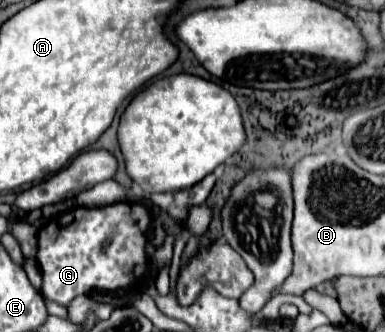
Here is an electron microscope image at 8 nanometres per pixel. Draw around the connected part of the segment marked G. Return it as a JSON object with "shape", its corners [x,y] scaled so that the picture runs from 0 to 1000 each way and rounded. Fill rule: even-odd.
{"shape":[[[299,611],[299,617],[278,617],[278,623],[247,623],[247,630],[231,630],[231,623],[195,623],[184,636],[169,636],[158,648],[148,648],[148,660],[132,660],[122,666],[106,690],[101,690],[101,756],[96,756],[96,786],[106,798],[106,828],[112,828],[112,852],[106,852],[106,889],[127,907],[143,907],[164,925],[174,925],[195,895],[205,889],[231,889],[242,877],[309,877],[309,870],[335,870],[335,864],[351,864],[356,846],[361,846],[361,828],[371,810],[387,804],[387,774],[382,774],[382,732],[387,732],[387,684],[392,684],[392,642],[382,623],[371,623],[366,611]],[[288,714],[288,732],[273,738],[273,726]]]}

